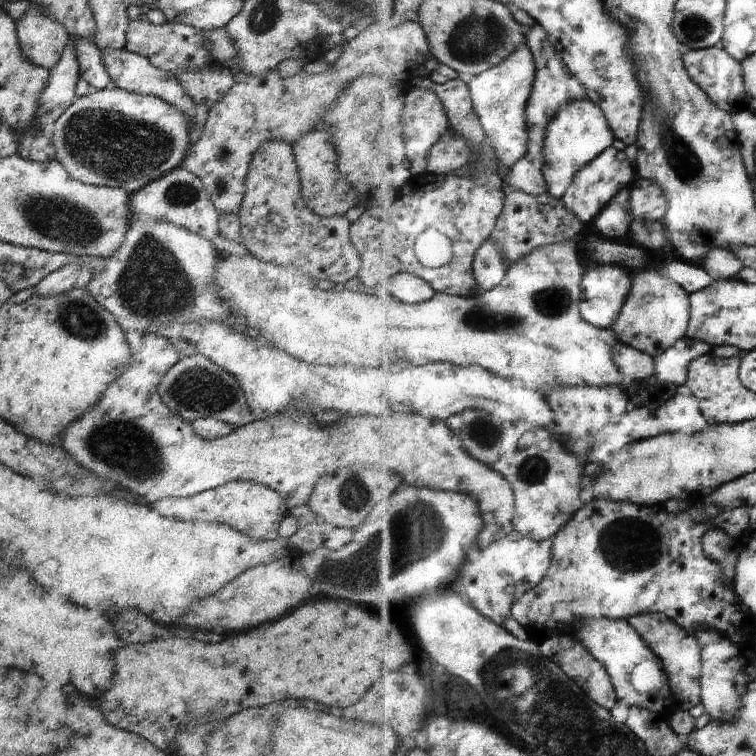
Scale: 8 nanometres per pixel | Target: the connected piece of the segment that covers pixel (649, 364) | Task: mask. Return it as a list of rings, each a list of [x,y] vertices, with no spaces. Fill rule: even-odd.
[[[622,341],[614,349],[614,362],[618,362],[629,381],[653,377],[658,370],[656,357]]]

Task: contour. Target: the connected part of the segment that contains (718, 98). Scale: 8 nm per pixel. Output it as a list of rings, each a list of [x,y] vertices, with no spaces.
[[[716,45],[703,49],[687,49],[685,64],[694,82],[697,82],[698,86],[704,88],[706,94],[709,94],[710,98],[722,110],[733,114],[747,109],[747,103],[744,100],[746,93],[745,67],[743,66],[743,62],[734,58],[724,46]]]

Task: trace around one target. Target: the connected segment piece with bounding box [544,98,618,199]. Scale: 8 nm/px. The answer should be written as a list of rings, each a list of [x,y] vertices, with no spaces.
[[[574,100],[568,106],[562,106],[554,120],[548,126],[546,134],[546,166],[544,174],[548,180],[549,192],[563,199],[570,187],[591,162],[597,160],[617,141],[613,127],[605,110],[593,100]]]

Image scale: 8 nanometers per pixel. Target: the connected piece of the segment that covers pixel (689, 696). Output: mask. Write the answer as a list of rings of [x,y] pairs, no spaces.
[[[641,614],[629,618],[629,621],[637,627],[638,632],[653,648],[654,652],[664,662],[666,674],[670,674],[670,684],[676,695],[676,708],[688,710],[690,707],[702,704],[702,670],[704,670],[704,658],[702,656],[701,640],[697,634],[686,632],[676,620],[665,614]]]

